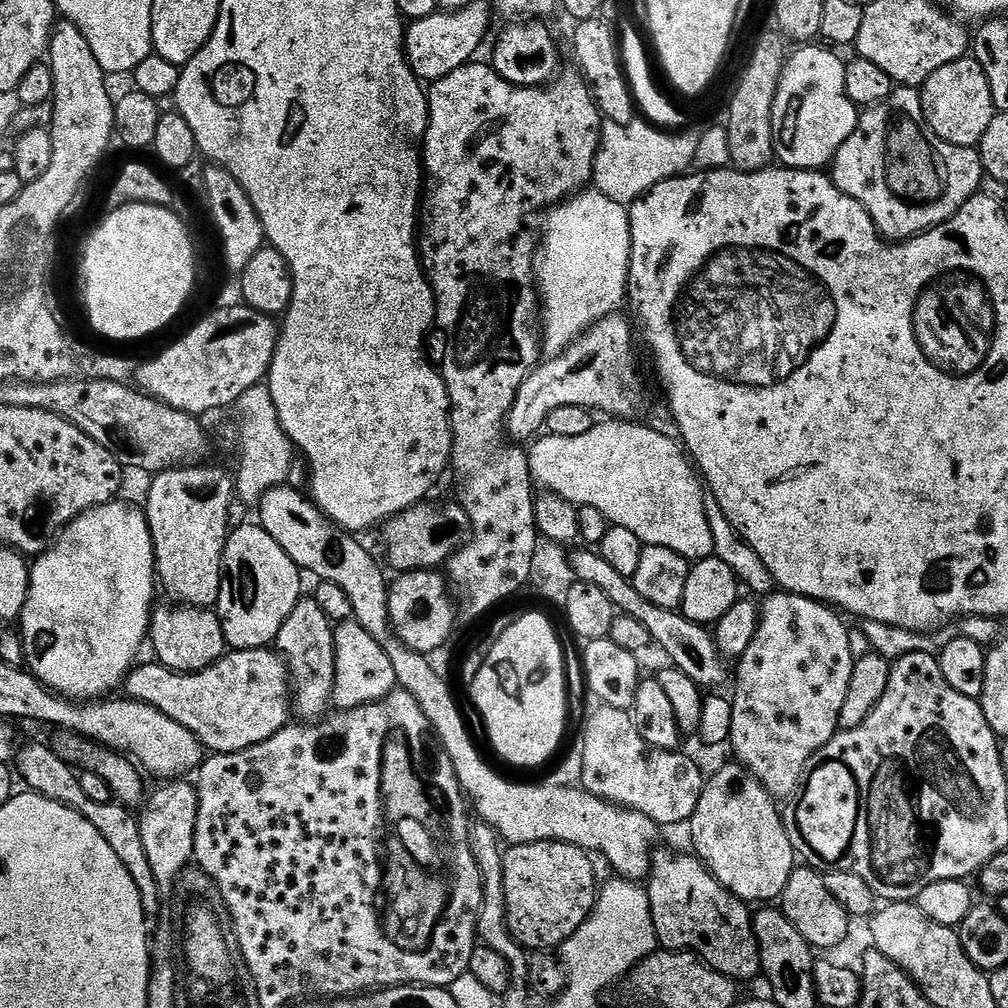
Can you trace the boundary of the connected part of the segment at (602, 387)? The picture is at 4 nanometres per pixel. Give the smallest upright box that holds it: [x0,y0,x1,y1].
[506,314,644,441]

